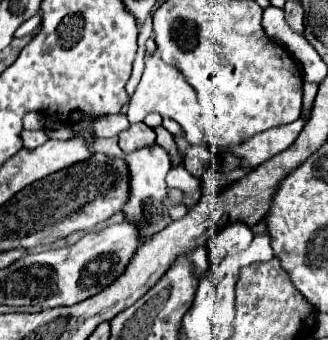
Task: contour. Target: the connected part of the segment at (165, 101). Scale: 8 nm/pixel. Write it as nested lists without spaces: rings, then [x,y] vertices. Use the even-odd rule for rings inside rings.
[[[146,54],[146,68],[144,68],[142,80],[138,82],[134,94],[132,94],[130,102],[128,102],[126,116],[128,116],[130,124],[142,122],[144,116],[152,114],[152,112],[160,114],[162,118],[172,118],[172,120],[176,120],[182,126],[188,144],[200,144],[202,146],[204,144],[204,132],[198,126],[196,118],[190,114],[192,98],[196,98],[196,92],[194,92],[194,88],[190,84],[184,82],[184,76],[180,74],[180,70],[176,70],[170,64],[162,62],[158,58],[158,54]]]

